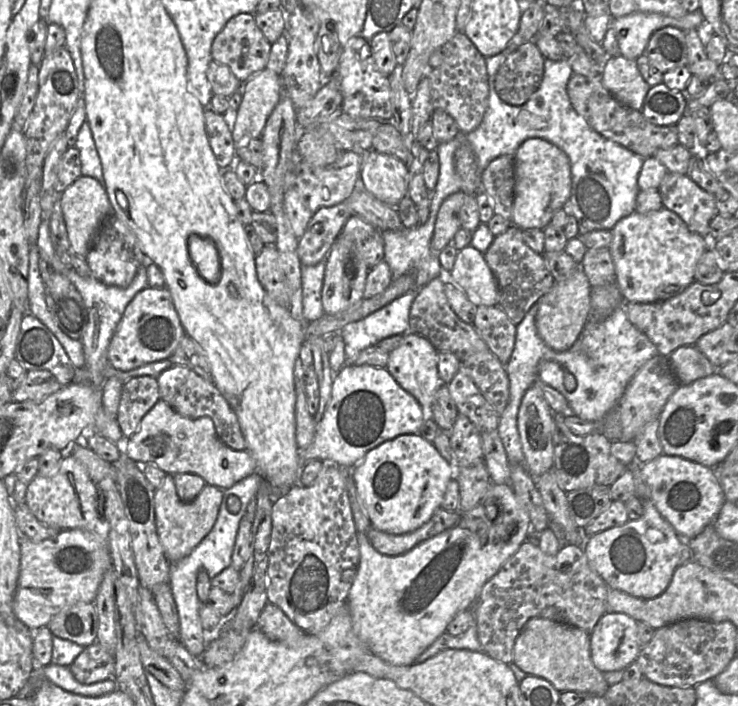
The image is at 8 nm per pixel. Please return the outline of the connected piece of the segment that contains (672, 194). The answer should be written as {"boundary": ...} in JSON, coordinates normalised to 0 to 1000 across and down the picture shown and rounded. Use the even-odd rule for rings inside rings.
{"boundary":[[[905,244],[892,271],[898,293],[915,300],[932,322],[961,334],[962,313],[973,303],[969,280],[949,266],[931,246]]]}

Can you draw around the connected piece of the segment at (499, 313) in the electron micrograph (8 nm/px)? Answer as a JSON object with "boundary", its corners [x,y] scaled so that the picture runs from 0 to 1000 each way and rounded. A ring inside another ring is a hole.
{"boundary":[[[646,433],[641,458],[663,496],[684,518],[698,489],[699,460],[676,433]]]}

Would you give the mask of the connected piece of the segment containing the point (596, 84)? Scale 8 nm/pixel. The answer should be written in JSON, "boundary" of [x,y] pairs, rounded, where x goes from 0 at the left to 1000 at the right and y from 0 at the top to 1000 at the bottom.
{"boundary":[[[776,102],[768,119],[768,133],[778,156],[808,187],[874,225],[886,222],[893,211],[907,211],[919,204],[916,177],[892,178],[879,173],[870,157],[837,144],[817,122],[814,109],[794,109]]]}

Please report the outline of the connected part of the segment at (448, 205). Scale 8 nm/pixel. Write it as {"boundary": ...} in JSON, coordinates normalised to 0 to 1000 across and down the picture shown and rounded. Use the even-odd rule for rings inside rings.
{"boundary":[[[622,271],[611,275],[599,286],[583,343],[583,351],[588,360],[593,360],[608,346],[617,330],[625,323],[622,302],[631,276],[634,275]]]}

